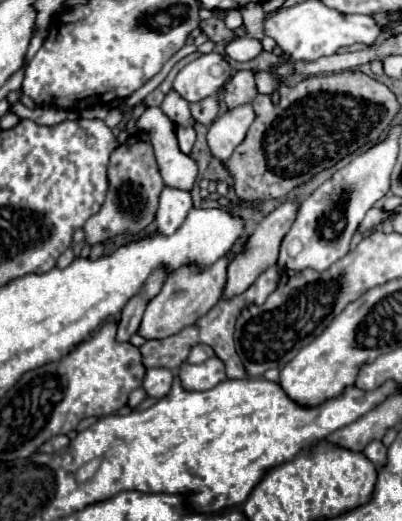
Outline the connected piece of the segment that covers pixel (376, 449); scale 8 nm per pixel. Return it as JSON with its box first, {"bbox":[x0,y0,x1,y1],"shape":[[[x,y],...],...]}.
{"bbox":[362,441,386,469],"shape":[[[372,441],[370,445],[366,445],[366,449],[362,451],[378,469],[382,469],[386,465],[386,447],[382,445],[382,441]]]}

